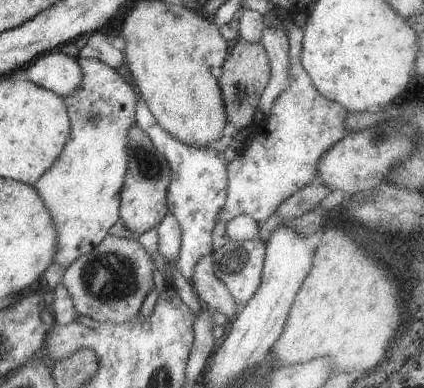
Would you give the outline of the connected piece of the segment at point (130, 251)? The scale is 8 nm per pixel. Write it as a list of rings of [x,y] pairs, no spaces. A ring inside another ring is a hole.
[[[109,234],[93,251],[79,256],[65,269],[62,284],[79,314],[100,323],[129,323],[154,289],[153,273],[157,266],[158,261],[136,239]]]

